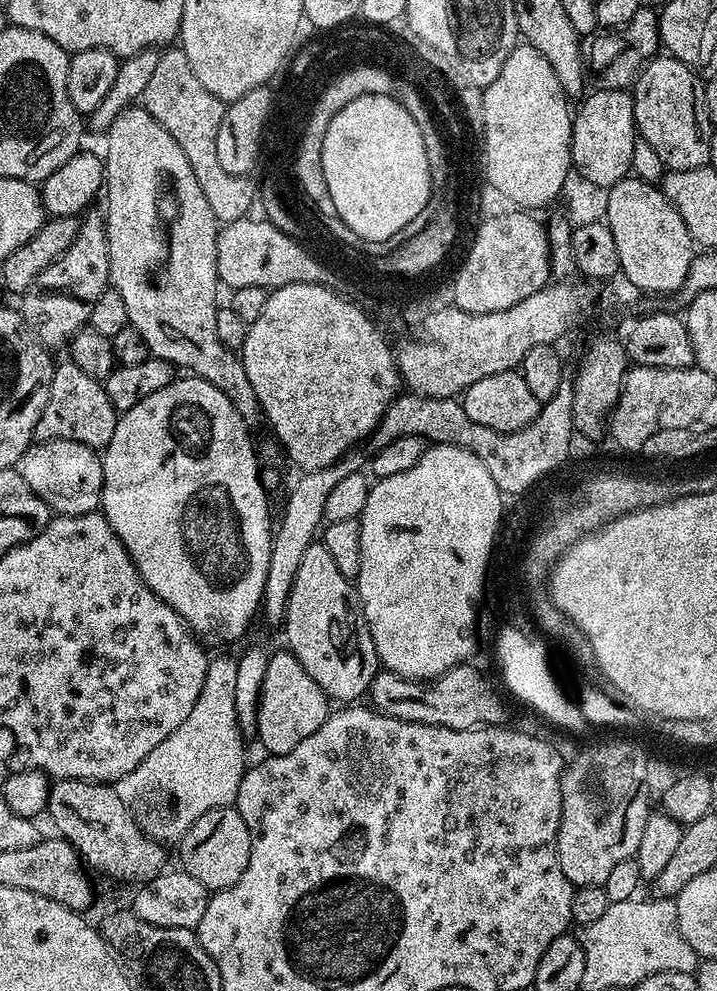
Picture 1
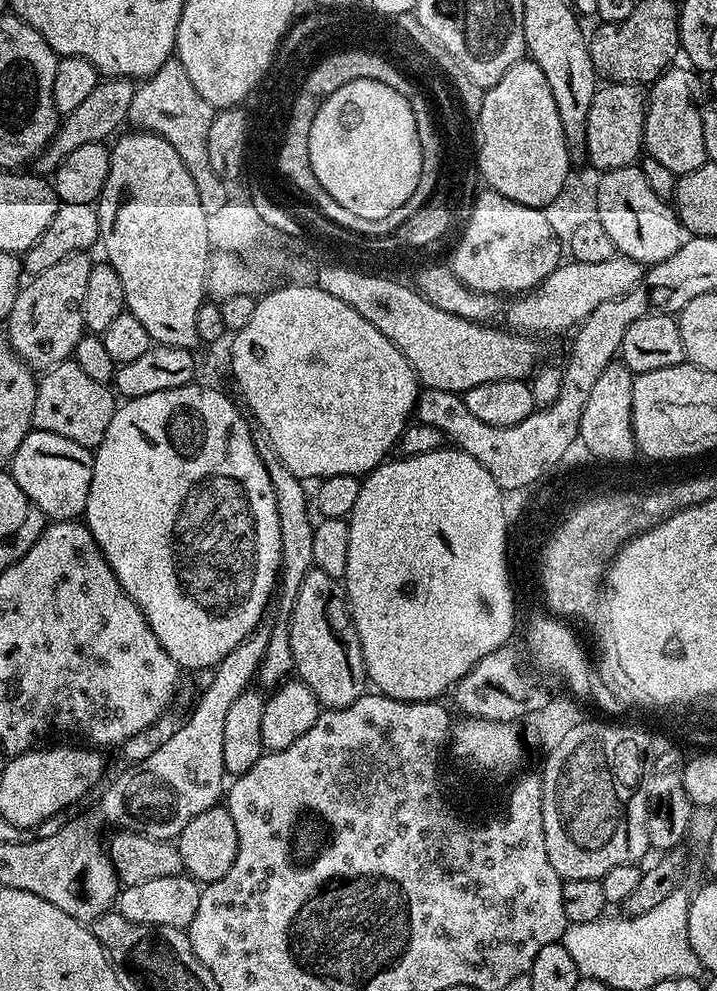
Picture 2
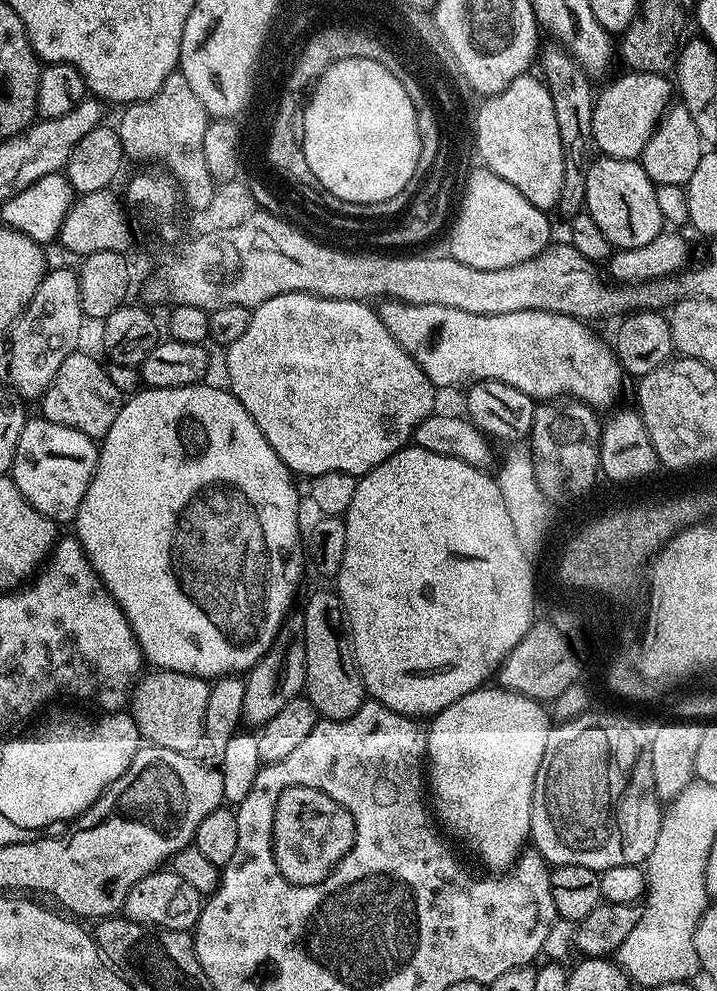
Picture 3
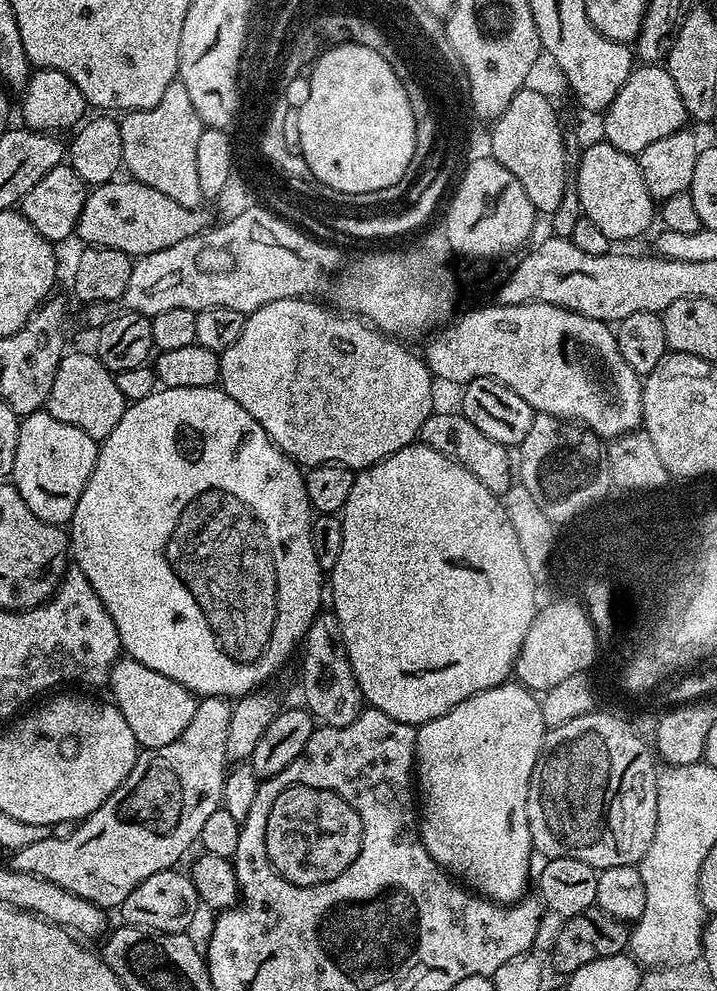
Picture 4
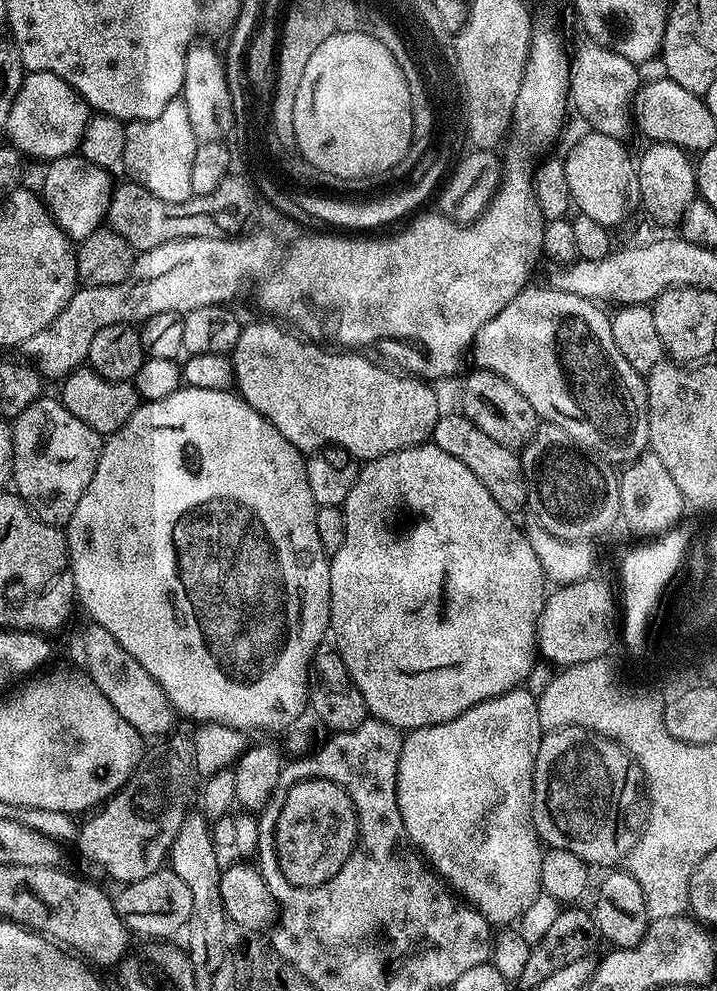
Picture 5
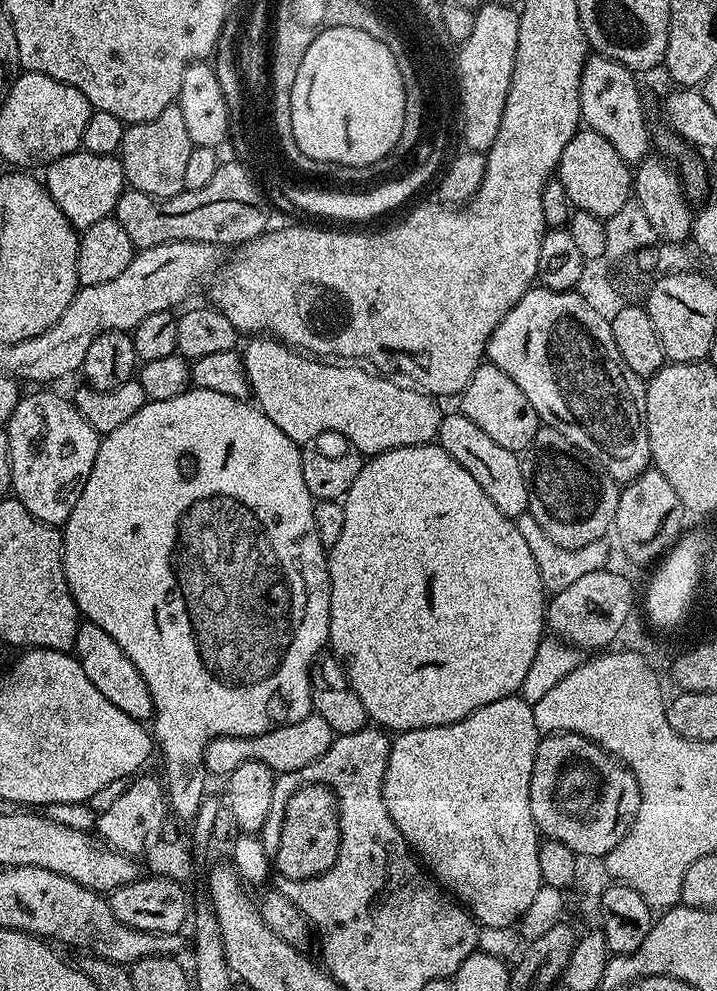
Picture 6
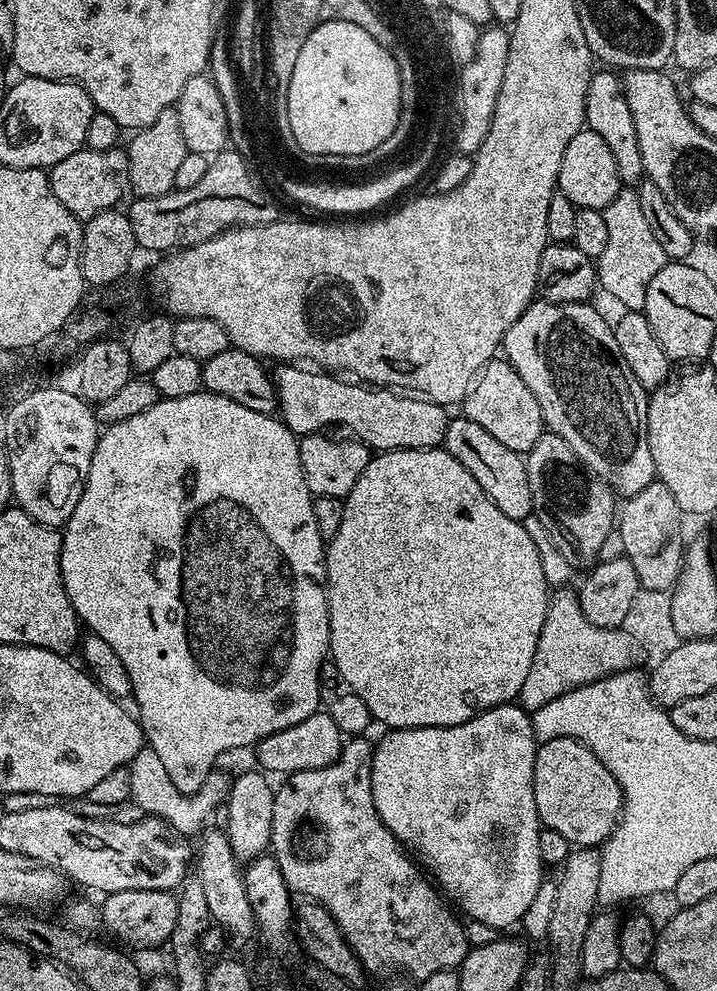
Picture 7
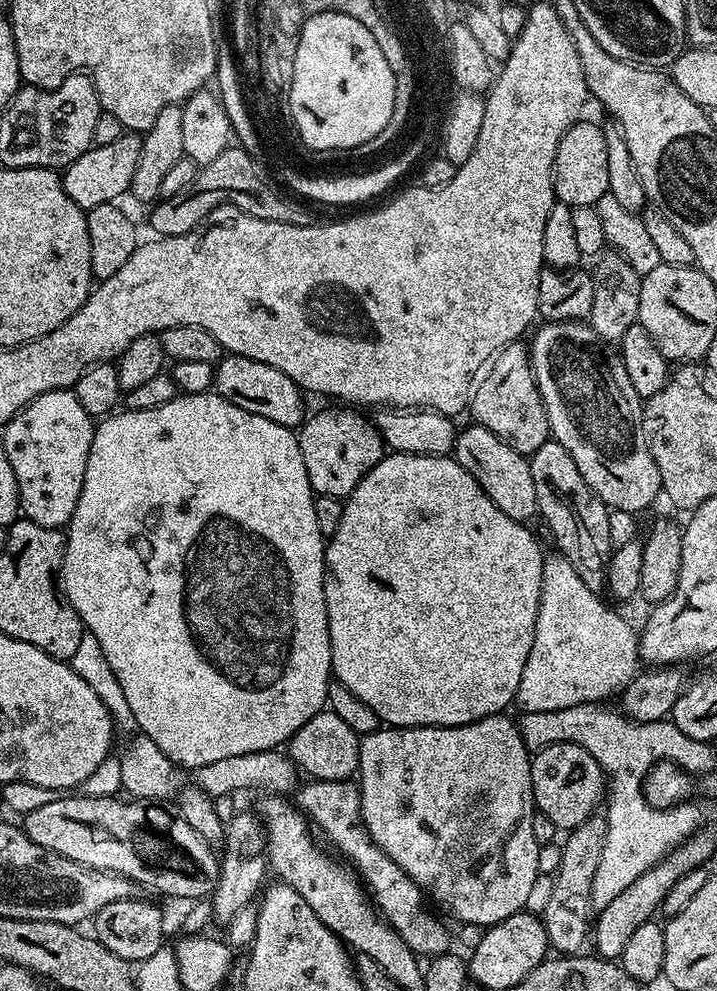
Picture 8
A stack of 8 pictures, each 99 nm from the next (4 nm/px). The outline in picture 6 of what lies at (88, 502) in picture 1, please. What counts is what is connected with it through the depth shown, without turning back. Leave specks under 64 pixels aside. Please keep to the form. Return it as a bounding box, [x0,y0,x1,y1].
[6,390,102,526]

